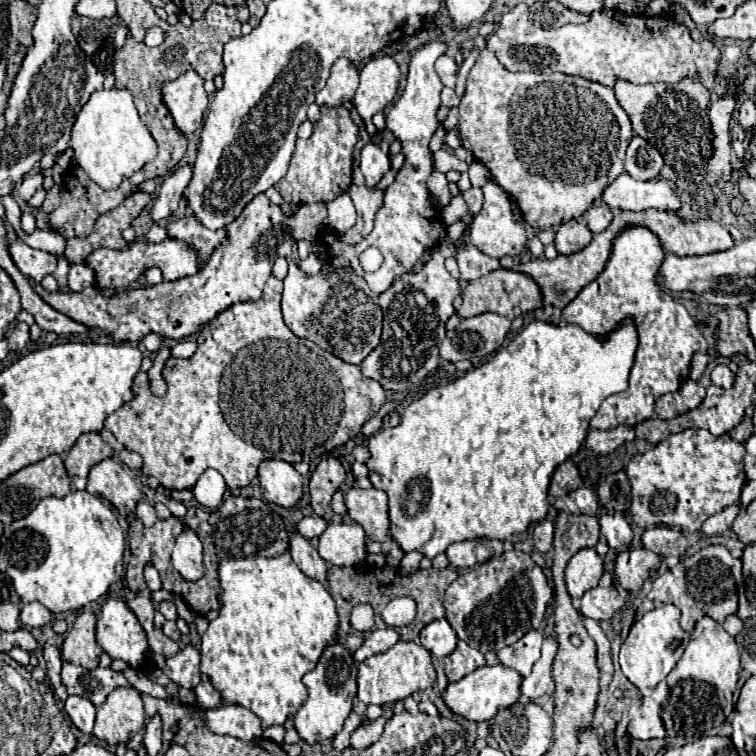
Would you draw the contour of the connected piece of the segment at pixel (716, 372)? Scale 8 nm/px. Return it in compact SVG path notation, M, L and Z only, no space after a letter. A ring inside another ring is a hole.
M717 365L711 371L711 381L713 381L713 385L729 389L733 385L733 381L735 381L735 375L733 375L733 371L727 365Z

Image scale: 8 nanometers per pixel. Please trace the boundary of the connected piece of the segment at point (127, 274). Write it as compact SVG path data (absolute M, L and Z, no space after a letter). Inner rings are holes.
M165 239L159 245L151 245L151 243L129 243L129 249L125 251L115 251L115 249L97 249L95 253L89 255L87 265L95 269L97 273L97 283L99 287L113 287L113 289L121 289L127 287L129 283L133 283L147 267L155 265L163 271L163 279L165 281L177 281L181 277L189 277L195 275L199 269L199 259L197 259L197 251L195 247L191 247L185 241L177 241L177 239Z

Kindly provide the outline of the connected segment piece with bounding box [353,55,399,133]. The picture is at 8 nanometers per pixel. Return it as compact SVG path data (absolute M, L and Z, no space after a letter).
M383 55L367 61L363 69L359 71L359 89L355 93L355 109L363 117L365 125L373 133L371 117L379 111L383 111L393 97L397 95L399 87L399 65L393 57Z

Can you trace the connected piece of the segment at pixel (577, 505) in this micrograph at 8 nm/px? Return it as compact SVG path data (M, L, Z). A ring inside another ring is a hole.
M581 487L573 493L569 493L563 501L567 505L567 511L571 511L571 513L595 515L595 511L598 509L596 492L588 487Z

